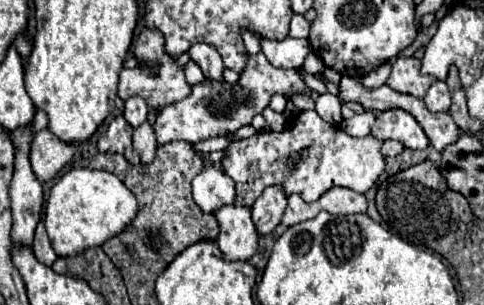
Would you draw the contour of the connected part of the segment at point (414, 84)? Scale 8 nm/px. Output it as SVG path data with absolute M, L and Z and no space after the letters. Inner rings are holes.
M397 58L393 64L393 72L387 80L387 86L397 92L403 92L403 94L423 98L427 94L429 86L433 82L437 82L437 78L423 76L419 70L421 70L419 58Z

